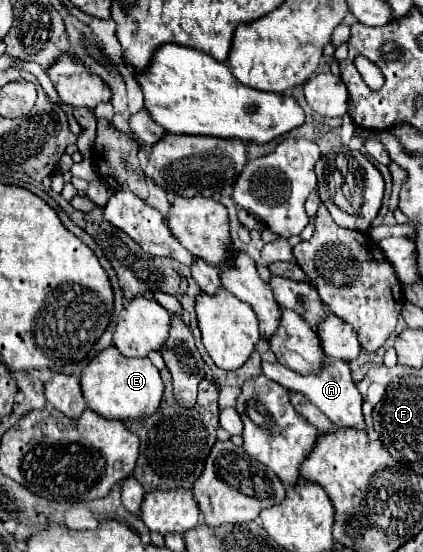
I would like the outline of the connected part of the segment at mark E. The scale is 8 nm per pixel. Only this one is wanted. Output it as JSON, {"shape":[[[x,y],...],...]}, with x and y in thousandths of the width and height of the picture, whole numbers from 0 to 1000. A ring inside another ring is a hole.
{"shape":[[[258,627],[239,634],[206,663],[191,670],[191,707],[206,728],[206,739],[220,746],[267,757],[267,761],[300,761],[300,757],[333,757],[357,754],[385,714],[385,692],[376,670],[343,649],[300,649],[277,630]]]}

